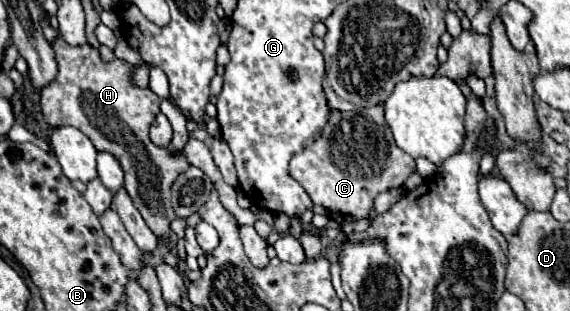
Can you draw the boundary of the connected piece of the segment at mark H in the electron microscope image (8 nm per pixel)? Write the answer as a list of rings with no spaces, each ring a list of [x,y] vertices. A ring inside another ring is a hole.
[[[62,38],[54,44],[58,76],[52,84],[40,92],[40,108],[44,120],[52,126],[74,126],[82,130],[96,150],[106,150],[114,154],[126,176],[126,190],[134,200],[134,206],[140,210],[146,224],[152,232],[168,246],[170,222],[174,220],[170,204],[170,186],[180,172],[190,164],[182,160],[172,160],[166,148],[158,148],[150,142],[148,130],[160,114],[160,98],[150,88],[136,88],[128,82],[130,66],[122,60],[104,64],[98,50],[84,46],[70,46]]]

